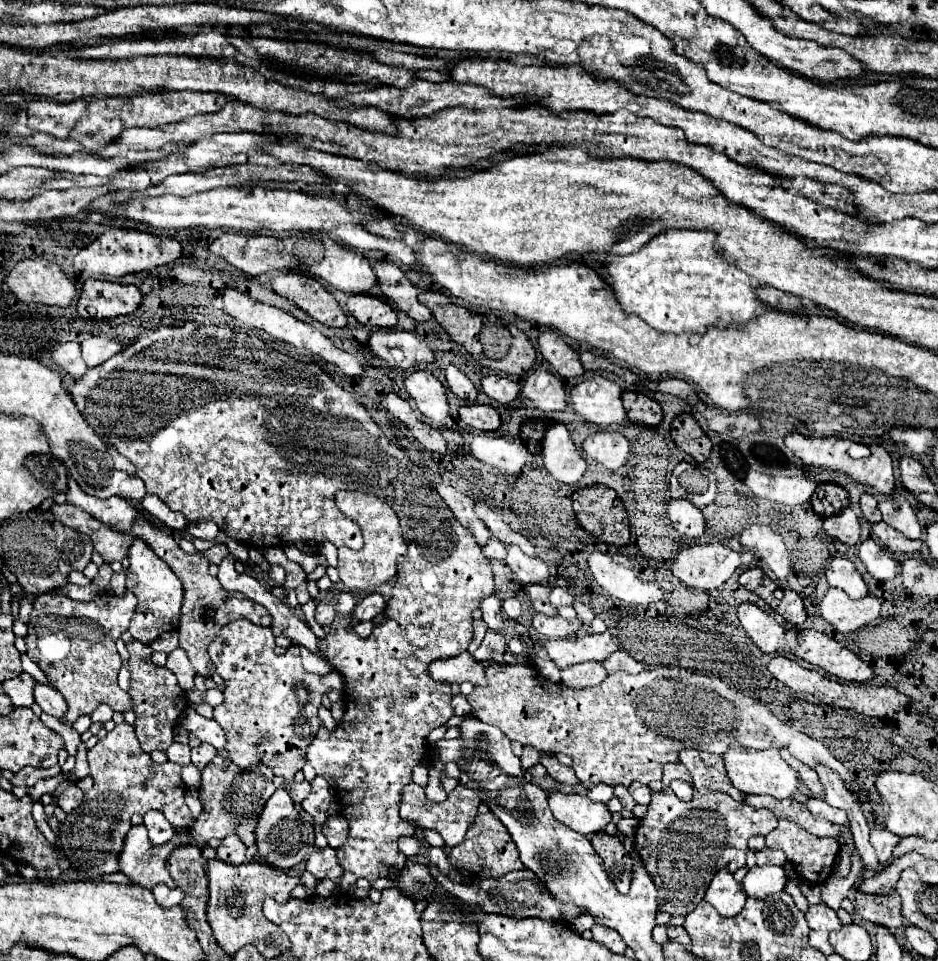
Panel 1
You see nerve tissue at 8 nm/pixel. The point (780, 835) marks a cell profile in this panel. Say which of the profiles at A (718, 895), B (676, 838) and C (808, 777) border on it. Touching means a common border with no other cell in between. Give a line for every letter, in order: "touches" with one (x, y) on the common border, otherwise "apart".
A: apart
B: touches (774, 828)
C: apart

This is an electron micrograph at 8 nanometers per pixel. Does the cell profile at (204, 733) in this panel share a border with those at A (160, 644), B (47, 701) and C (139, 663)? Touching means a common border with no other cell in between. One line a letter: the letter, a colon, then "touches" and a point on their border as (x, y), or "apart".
A: apart
B: apart
C: touches (182, 715)

